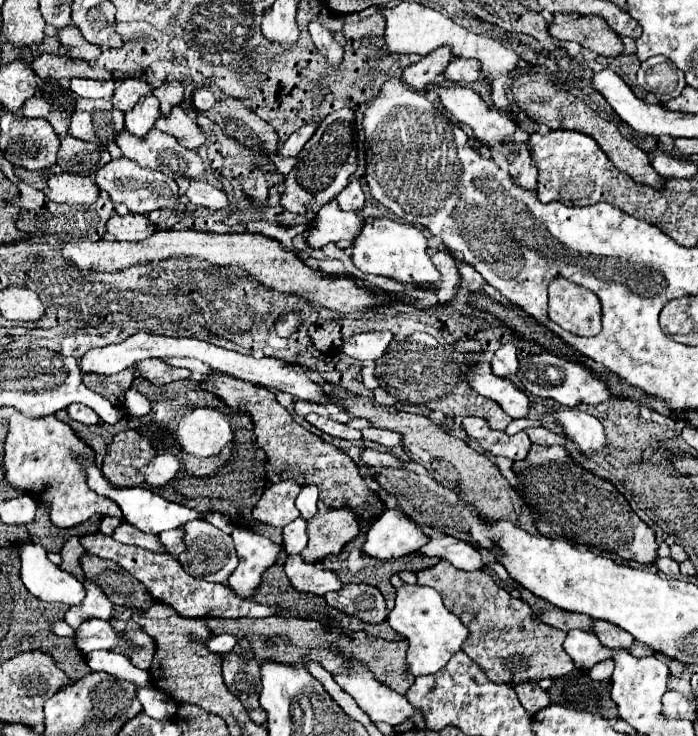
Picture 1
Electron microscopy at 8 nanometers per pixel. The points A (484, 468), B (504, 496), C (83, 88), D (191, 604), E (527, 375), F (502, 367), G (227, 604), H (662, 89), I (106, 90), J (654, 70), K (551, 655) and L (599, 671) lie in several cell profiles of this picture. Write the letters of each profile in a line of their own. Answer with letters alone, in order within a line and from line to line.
A B
C I
D G
E
F
H J
K
L

